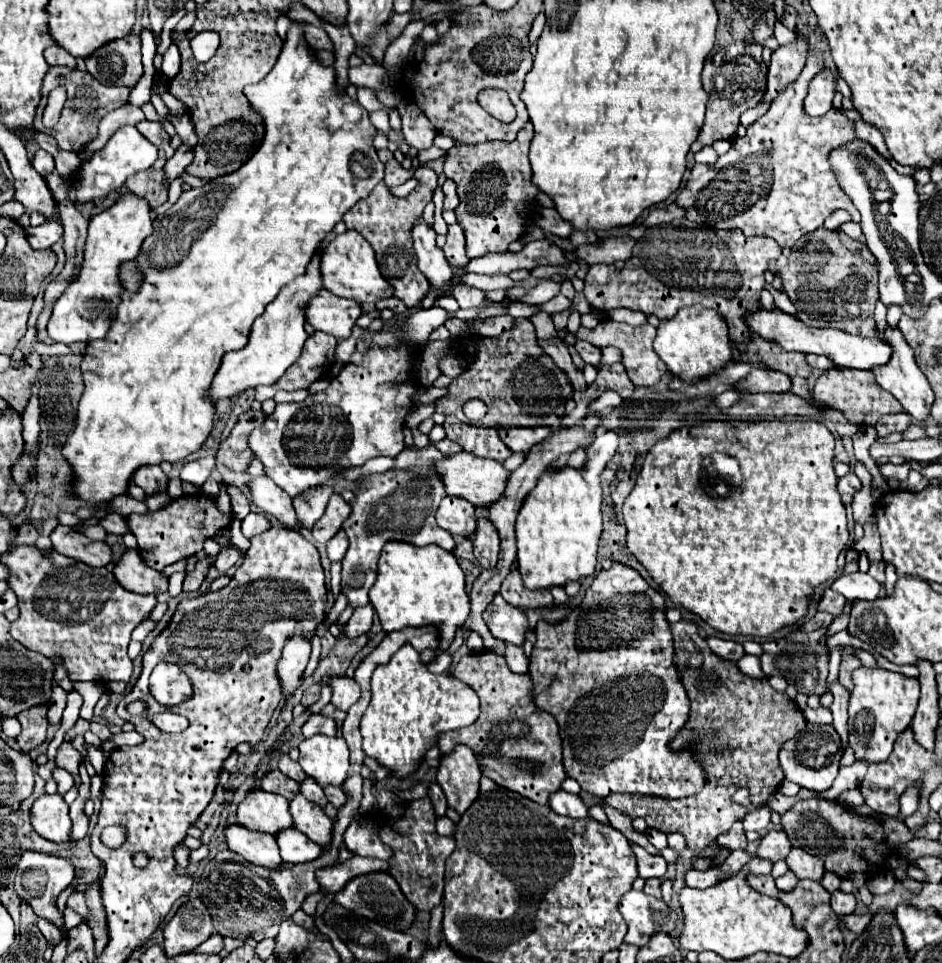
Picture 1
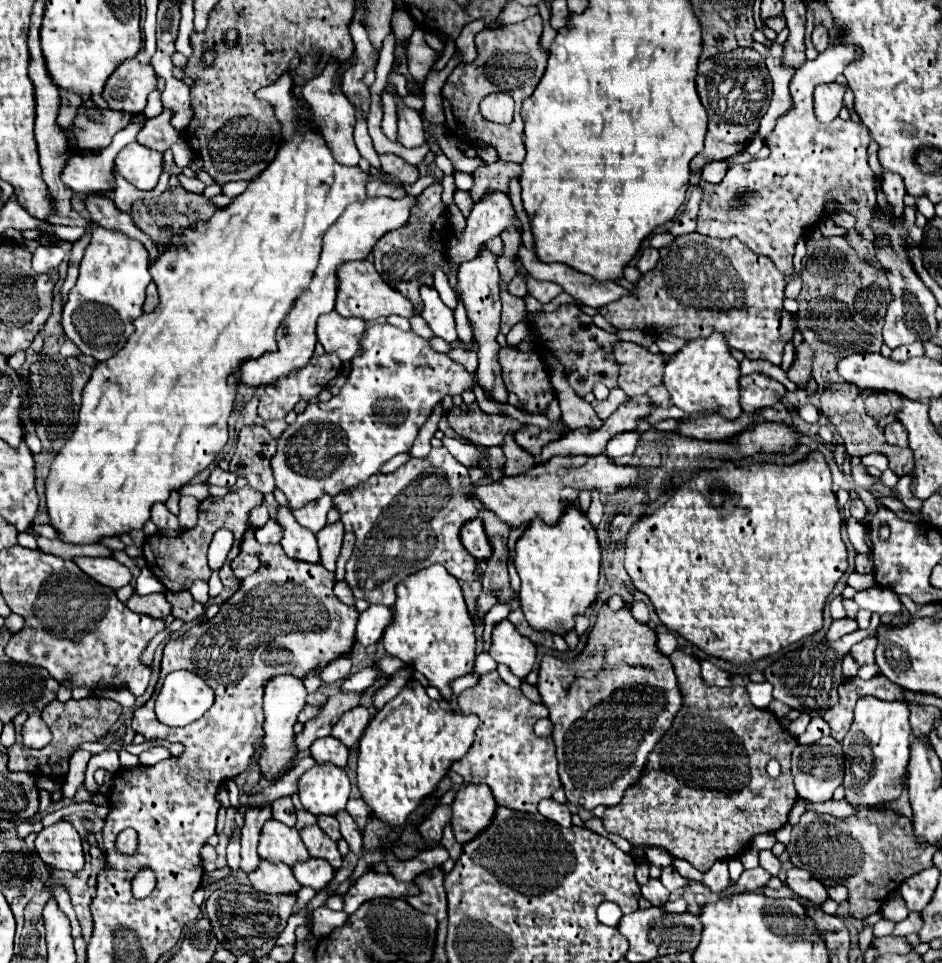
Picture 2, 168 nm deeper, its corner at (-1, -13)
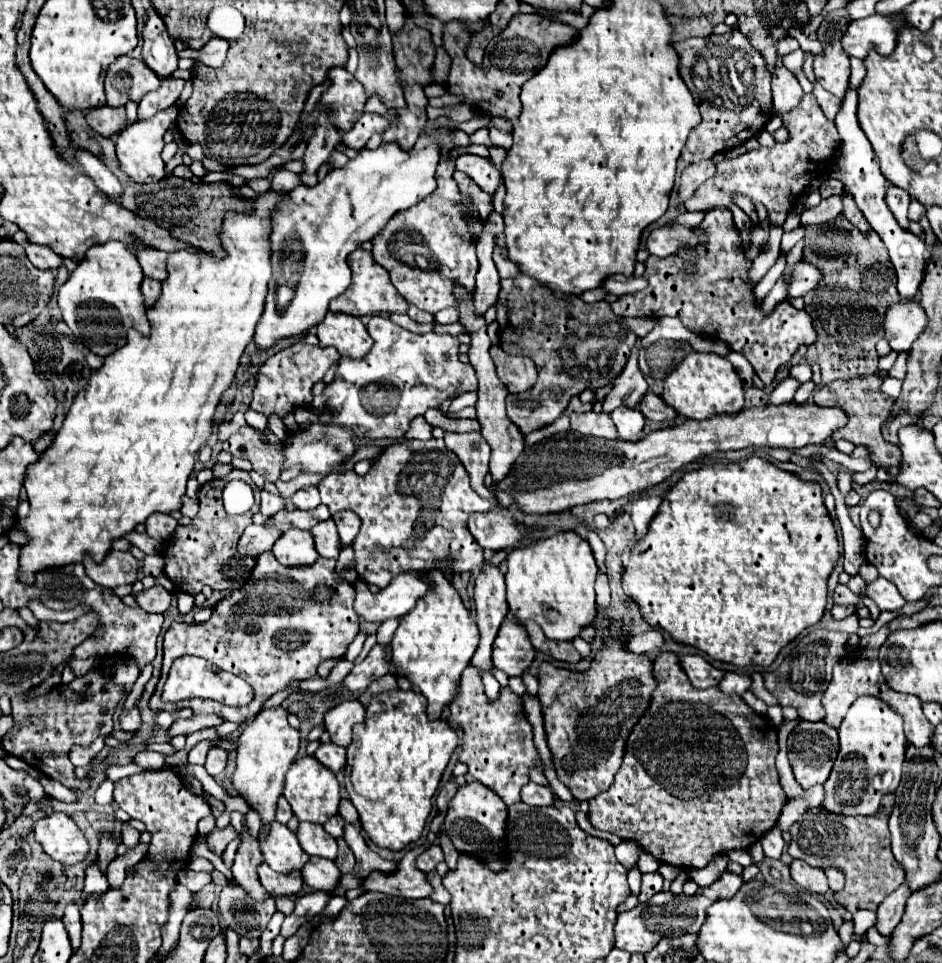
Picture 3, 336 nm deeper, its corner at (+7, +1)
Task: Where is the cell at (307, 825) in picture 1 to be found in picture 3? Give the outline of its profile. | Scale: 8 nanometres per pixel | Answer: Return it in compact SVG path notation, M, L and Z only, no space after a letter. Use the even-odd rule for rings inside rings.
M301 822L299 830L297 830L297 838L299 838L301 848L309 856L321 856L321 858L329 858L329 860L337 858L337 840L331 838L323 830L323 826L311 824L311 822Z

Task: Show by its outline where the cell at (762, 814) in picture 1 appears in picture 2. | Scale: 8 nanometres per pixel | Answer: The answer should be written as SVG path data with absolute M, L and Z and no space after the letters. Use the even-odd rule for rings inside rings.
M763 834L763 836L755 836L755 840L751 842L751 848L765 850L765 848L773 848L773 844L775 844L775 836L773 834Z

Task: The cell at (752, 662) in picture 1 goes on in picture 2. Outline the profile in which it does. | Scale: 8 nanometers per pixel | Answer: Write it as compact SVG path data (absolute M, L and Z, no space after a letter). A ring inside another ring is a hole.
M749 682L747 692L751 696L753 706L757 706L757 708L767 708L771 704L771 700L773 700L771 686L767 682Z

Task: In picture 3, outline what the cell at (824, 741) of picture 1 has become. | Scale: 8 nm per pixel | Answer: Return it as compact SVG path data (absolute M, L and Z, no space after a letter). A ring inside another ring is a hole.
M799 722L787 738L787 750L793 774L801 784L801 788L807 790L815 784L823 784L829 778L839 750L839 736L837 730L827 726L825 722Z

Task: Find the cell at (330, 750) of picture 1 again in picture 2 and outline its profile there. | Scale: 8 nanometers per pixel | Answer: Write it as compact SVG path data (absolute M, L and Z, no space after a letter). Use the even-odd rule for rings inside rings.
M315 764L299 778L301 804L305 810L313 814L331 814L331 816L337 814L339 810L345 808L349 800L349 790L351 790L351 782L347 772L343 768L335 768L335 764Z

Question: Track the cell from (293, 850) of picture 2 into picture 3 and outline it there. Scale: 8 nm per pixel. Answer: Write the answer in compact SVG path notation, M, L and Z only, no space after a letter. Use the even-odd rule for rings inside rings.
M273 822L269 832L263 832L259 836L261 852L265 856L265 862L281 874L289 872L301 872L301 868L307 864L309 856L299 846L297 836L283 824Z

